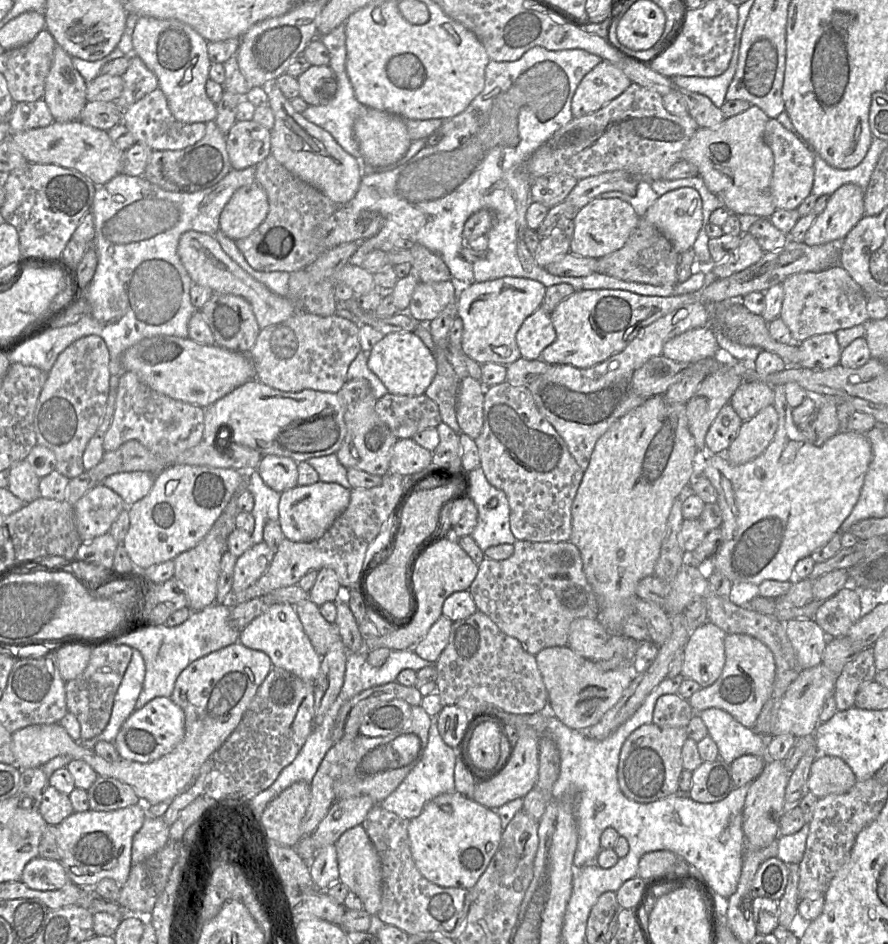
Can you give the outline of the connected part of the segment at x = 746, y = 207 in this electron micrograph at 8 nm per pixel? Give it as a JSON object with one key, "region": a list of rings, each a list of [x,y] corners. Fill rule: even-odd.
{"region":[[[758,106],[726,118],[717,127],[699,128],[682,151],[682,160],[694,164],[707,188],[737,216],[770,218],[777,209],[771,193],[774,155],[764,140],[769,117]]]}

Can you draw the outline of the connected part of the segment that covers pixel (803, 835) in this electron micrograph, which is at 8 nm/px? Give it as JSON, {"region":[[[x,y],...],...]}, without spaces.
{"region":[[[805,823],[795,834],[778,836],[768,847],[763,849],[765,860],[778,857],[786,864],[800,864],[805,852],[808,834],[809,823]]]}

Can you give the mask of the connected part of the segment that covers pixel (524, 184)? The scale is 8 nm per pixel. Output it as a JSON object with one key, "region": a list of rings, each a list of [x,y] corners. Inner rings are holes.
{"region":[[[535,46],[516,61],[490,60],[485,69],[484,89],[462,113],[449,120],[405,119],[408,135],[412,140],[409,153],[394,164],[369,169],[369,172],[365,171],[356,195],[346,205],[354,210],[378,211],[385,218],[385,224],[377,235],[359,242],[349,263],[361,266],[369,252],[386,248],[393,239],[402,237],[413,241],[414,244],[423,245],[439,255],[449,268],[451,281],[458,284],[458,292],[462,286],[474,282],[518,277],[538,281],[546,288],[558,284],[569,284],[575,291],[611,289],[628,291],[641,296],[673,296],[673,286],[626,282],[596,272],[585,277],[554,276],[534,261],[524,242],[524,233],[528,228],[526,212],[532,202],[530,188],[534,181],[527,171],[527,161],[556,131],[572,120],[573,95],[583,77],[601,61],[601,57],[582,49],[550,51],[541,46]],[[437,129],[443,135],[440,142],[422,148],[423,142]],[[481,209],[493,212],[495,222],[486,235],[488,247],[484,256],[471,264],[461,255],[461,250],[465,246],[463,227],[467,219]]]}

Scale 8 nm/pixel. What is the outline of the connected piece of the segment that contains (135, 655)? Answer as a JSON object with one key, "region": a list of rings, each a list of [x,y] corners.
{"region":[[[132,650],[132,658],[116,692],[110,720],[102,733],[89,740],[80,740],[85,747],[93,749],[97,742],[113,742],[127,718],[135,711],[141,693],[146,666],[141,652]]]}

